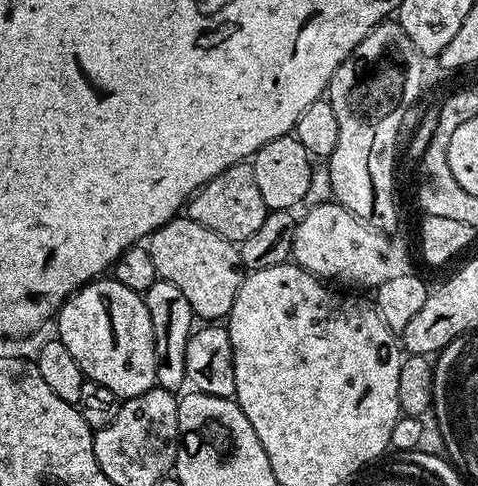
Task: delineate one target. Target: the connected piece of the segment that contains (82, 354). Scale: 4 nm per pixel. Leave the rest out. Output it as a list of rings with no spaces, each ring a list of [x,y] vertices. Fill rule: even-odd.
[[[102,275],[69,295],[57,310],[55,324],[57,324],[56,336],[63,343],[63,347],[71,351],[75,363],[79,363],[88,380],[103,383],[103,387],[111,387],[111,391],[115,391],[115,395],[122,399],[143,395],[148,389],[156,386],[157,356],[153,338],[153,320],[149,309],[145,306],[144,296],[131,291],[131,287],[123,287],[123,283],[114,281],[112,276]]]

